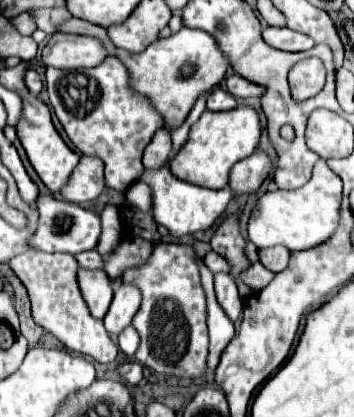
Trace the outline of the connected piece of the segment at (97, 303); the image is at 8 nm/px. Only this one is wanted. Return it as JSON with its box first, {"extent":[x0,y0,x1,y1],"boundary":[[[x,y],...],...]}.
{"extent":[77,267,113,319],"boundary":[[[79,267],[77,271],[77,283],[81,289],[81,295],[91,311],[91,315],[95,319],[103,319],[111,299],[113,299],[113,287],[111,287],[111,279],[107,277],[107,273],[103,269],[83,269]]]}

